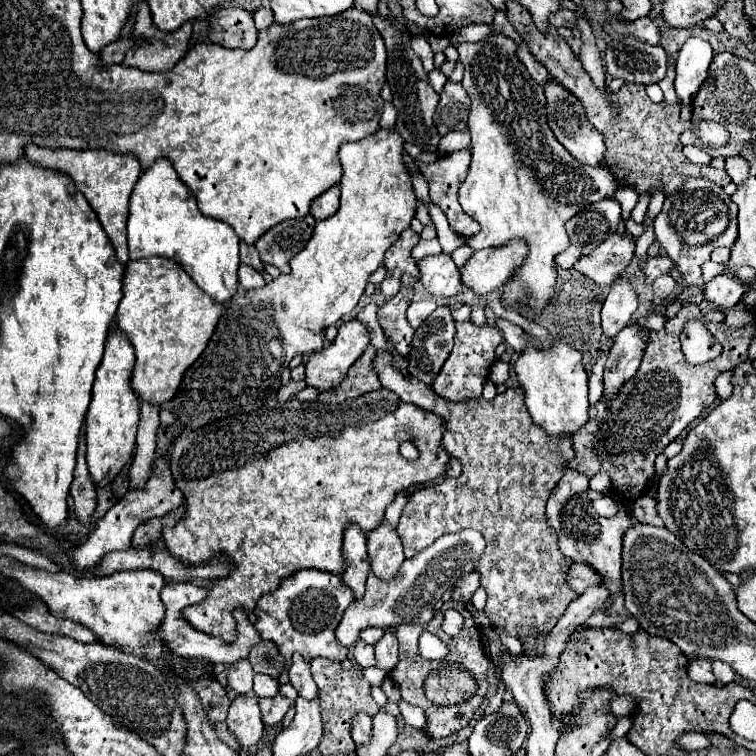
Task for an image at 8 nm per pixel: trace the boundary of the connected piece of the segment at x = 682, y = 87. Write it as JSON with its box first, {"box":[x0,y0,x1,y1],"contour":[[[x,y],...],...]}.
{"box":[674,38,712,104],"contour":[[[688,38],[676,60],[676,80],[674,88],[682,104],[690,104],[696,96],[700,84],[704,82],[708,74],[708,66],[712,62],[712,46],[702,38]]]}

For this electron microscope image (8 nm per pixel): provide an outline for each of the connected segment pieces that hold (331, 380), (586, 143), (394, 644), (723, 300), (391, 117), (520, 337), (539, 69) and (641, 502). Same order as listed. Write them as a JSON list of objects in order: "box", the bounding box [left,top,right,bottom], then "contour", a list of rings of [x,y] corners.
[{"box":[306,318,370,392],"contour":[[[356,318],[344,322],[338,328],[336,340],[328,348],[310,354],[306,362],[308,386],[316,386],[320,392],[336,388],[344,380],[348,368],[368,348],[368,340],[370,332],[366,324],[362,324]]]},{"box":[544,80,606,166],"contour":[[[550,80],[544,88],[546,88],[544,94],[546,94],[546,100],[548,100],[548,124],[550,124],[550,130],[554,132],[556,140],[558,140],[568,152],[572,152],[572,156],[574,156],[580,164],[596,166],[596,164],[602,160],[606,146],[604,146],[604,142],[602,142],[602,134],[588,122],[582,104],[580,104],[570,92],[566,92],[566,88],[558,86],[554,80]]]},{"box":[374,628,398,672],"contour":[[[386,628],[384,636],[378,640],[378,644],[374,648],[376,648],[376,660],[378,660],[376,666],[390,672],[398,664],[398,640],[396,640],[396,634],[390,628]]]},{"box":[704,276,744,312],"contour":[[[716,276],[712,278],[704,288],[704,300],[714,302],[722,312],[728,312],[742,300],[744,288],[740,280],[728,278],[728,276]]]},{"box":[380,102,396,128],"contour":[[[386,102],[384,104],[384,114],[382,114],[380,126],[382,128],[394,128],[394,122],[396,122],[396,108],[394,108],[392,102]]]},{"box":[496,318,526,352],"contour":[[[502,318],[496,320],[496,326],[500,328],[506,344],[510,344],[516,352],[520,352],[524,348],[526,340],[524,340],[524,330],[520,326],[516,326],[516,324],[508,322],[508,320],[502,320]]]},{"box":[518,44,550,86],"contour":[[[520,44],[518,46],[518,56],[520,56],[520,60],[524,62],[524,66],[530,70],[530,74],[532,74],[532,78],[536,80],[536,82],[540,82],[542,86],[550,80],[550,74],[546,72],[546,68],[538,62],[538,60],[534,60],[534,56],[528,52],[528,48],[524,46],[524,44]]]},{"box":[632,496,664,526],"contour":[[[640,496],[640,498],[634,502],[632,518],[634,518],[634,520],[642,520],[642,522],[646,522],[646,524],[654,524],[654,526],[664,526],[662,518],[660,518],[658,512],[656,512],[656,500],[654,500],[652,496]]]}]

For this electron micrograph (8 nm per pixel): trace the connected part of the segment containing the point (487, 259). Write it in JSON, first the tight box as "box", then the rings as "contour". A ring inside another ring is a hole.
{"box":[460,240,526,294],"contour":[[[510,240],[510,244],[498,248],[478,250],[460,270],[462,280],[476,294],[488,294],[514,276],[514,268],[522,266],[526,252],[526,240]]]}

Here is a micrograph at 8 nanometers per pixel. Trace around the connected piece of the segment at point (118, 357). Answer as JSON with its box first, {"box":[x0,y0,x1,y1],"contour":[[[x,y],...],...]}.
{"box":[86,330,140,486],"contour":[[[112,330],[106,340],[104,358],[96,370],[92,388],[92,402],[86,414],[86,464],[96,486],[114,480],[114,468],[118,474],[132,460],[136,428],[140,420],[140,398],[130,388],[130,374],[134,368],[134,350],[128,338],[120,330]]]}

